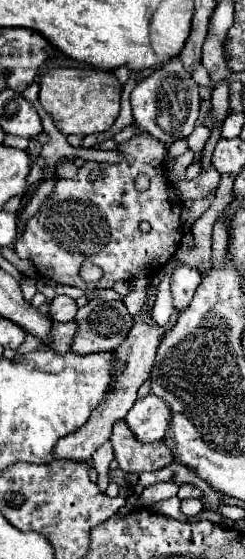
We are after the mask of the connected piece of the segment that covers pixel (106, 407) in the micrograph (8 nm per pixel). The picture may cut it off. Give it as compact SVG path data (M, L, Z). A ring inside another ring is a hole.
M139 315L135 317L135 325L129 331L127 339L115 349L115 383L113 383L113 391L107 395L107 399L99 405L97 411L93 411L91 419L77 429L71 435L65 435L57 441L55 449L53 449L53 457L55 459L71 459L71 461L89 461L91 455L97 451L97 447L101 447L109 437L111 437L111 427L115 421L123 419L127 415L127 411L133 407L133 403L137 401L137 389L141 387L141 383L149 377L149 371L153 367L155 361L155 351L157 345L161 341L165 333L165 327L159 325L147 325L139 319Z

